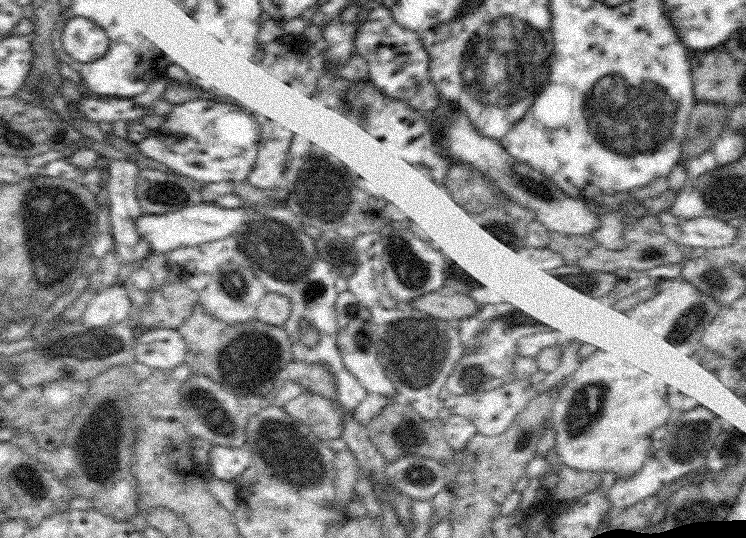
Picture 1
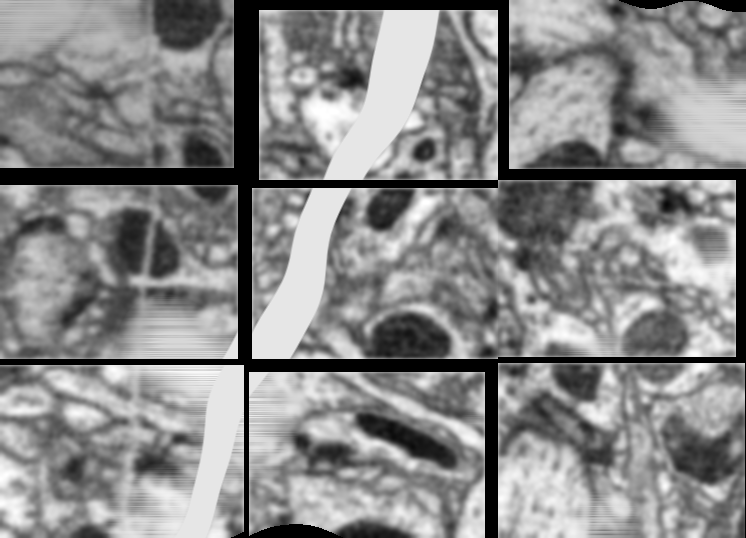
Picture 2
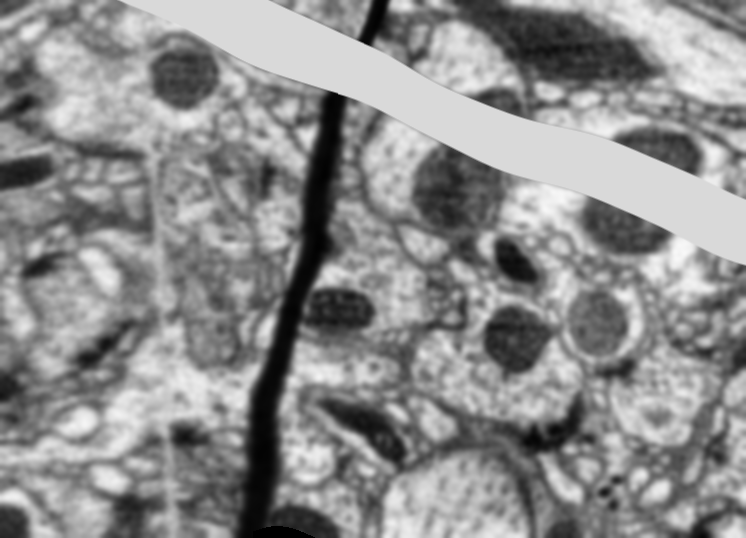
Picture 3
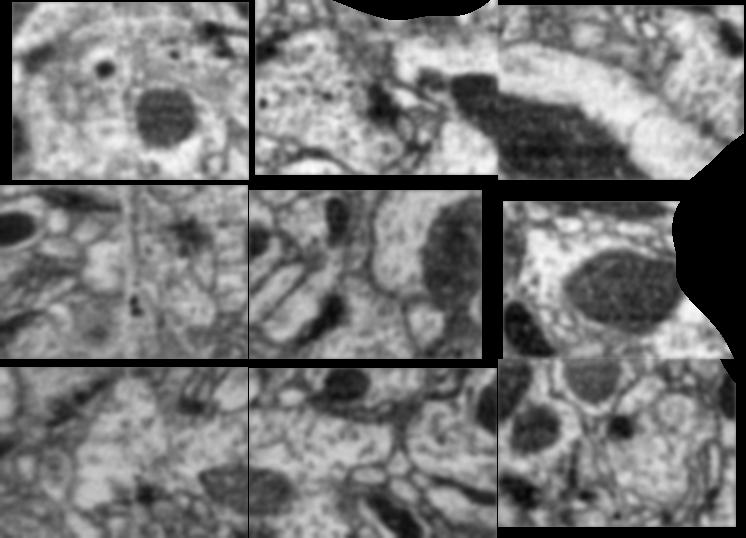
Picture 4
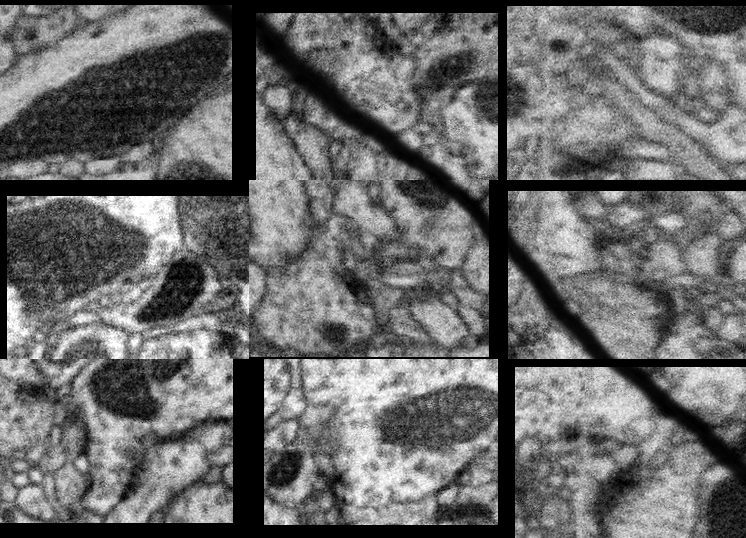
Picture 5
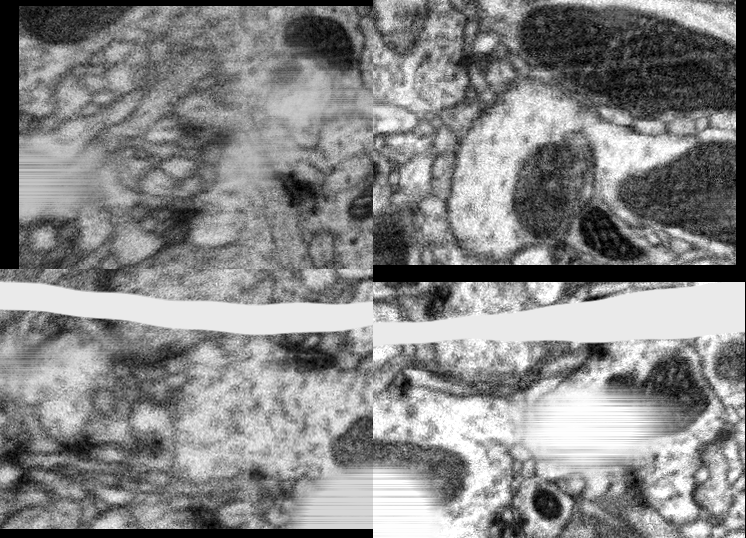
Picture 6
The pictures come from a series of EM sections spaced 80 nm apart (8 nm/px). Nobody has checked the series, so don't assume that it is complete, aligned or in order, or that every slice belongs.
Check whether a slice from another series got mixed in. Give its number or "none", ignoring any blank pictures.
1

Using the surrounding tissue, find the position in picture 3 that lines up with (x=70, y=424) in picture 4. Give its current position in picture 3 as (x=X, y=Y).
(x=95, y=366)

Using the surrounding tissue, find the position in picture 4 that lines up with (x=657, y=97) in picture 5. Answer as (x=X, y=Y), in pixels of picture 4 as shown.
(x=19, y=131)

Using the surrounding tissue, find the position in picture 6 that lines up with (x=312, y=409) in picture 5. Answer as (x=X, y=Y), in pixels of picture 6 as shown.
(x=514, y=446)

